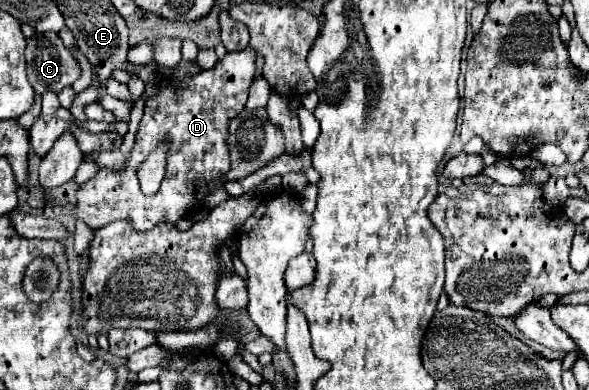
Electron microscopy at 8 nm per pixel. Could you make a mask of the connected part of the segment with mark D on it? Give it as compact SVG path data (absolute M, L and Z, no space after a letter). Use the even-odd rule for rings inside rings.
M244 48L240 52L228 52L216 62L214 68L202 70L192 78L176 80L156 74L152 82L146 82L146 90L142 94L144 116L136 132L134 148L130 150L120 172L100 168L94 178L80 184L76 192L74 218L94 230L104 228L114 220L130 220L132 228L146 232L162 222L176 224L184 218L184 214L198 210L204 196L208 196L212 188L224 186L222 176L230 168L226 148L228 122L246 106L248 88L256 70L254 58L256 52L252 48ZM164 142L170 144L166 156L166 176L160 190L152 198L144 198L136 170L146 160L146 154Z

